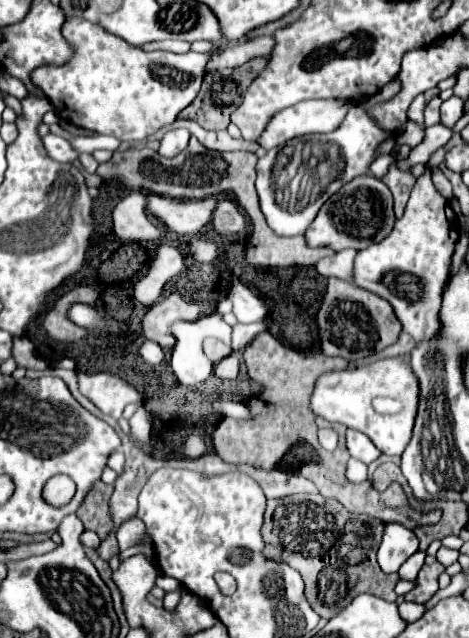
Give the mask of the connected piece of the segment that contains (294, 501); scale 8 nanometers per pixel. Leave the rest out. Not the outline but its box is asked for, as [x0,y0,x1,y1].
[262,495,398,619]

